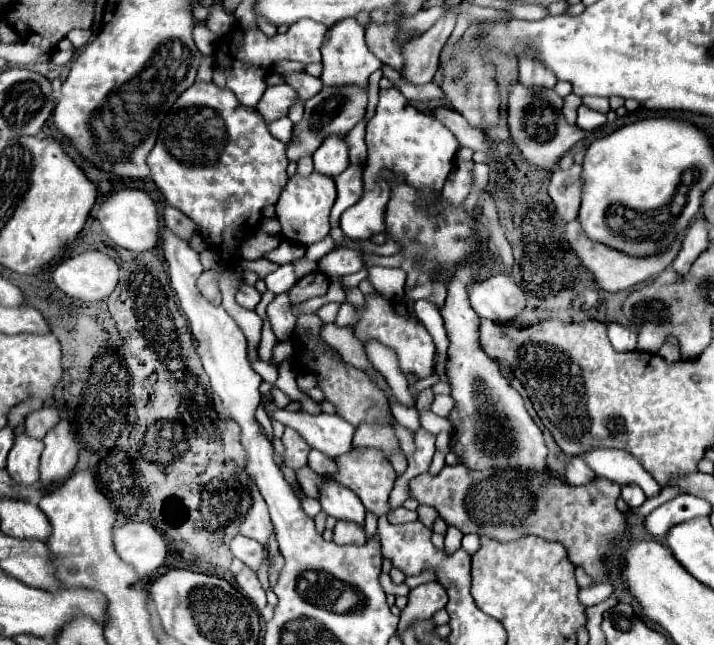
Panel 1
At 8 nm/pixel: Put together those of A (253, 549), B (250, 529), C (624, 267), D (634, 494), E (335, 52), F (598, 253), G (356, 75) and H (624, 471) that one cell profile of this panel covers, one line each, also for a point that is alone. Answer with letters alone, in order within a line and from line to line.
A
B
C F
D
E G
H

